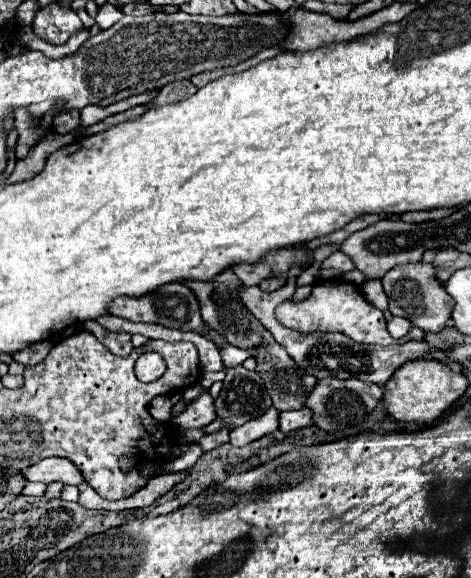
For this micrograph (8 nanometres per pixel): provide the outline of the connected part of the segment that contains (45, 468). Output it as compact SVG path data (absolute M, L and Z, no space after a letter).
M45 458L33 466L29 466L25 472L25 478L27 480L35 480L35 482L45 482L45 484L51 484L51 482L65 482L65 484L83 484L85 478L81 476L79 468L67 460L67 458Z

